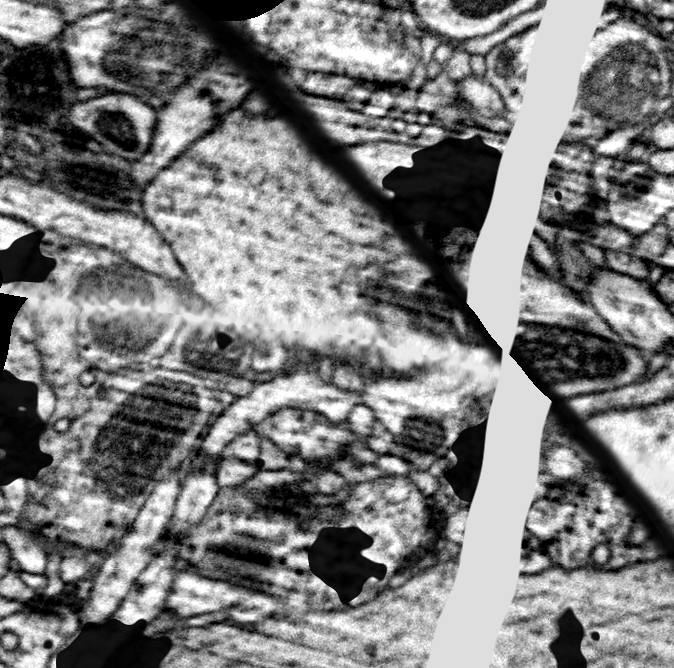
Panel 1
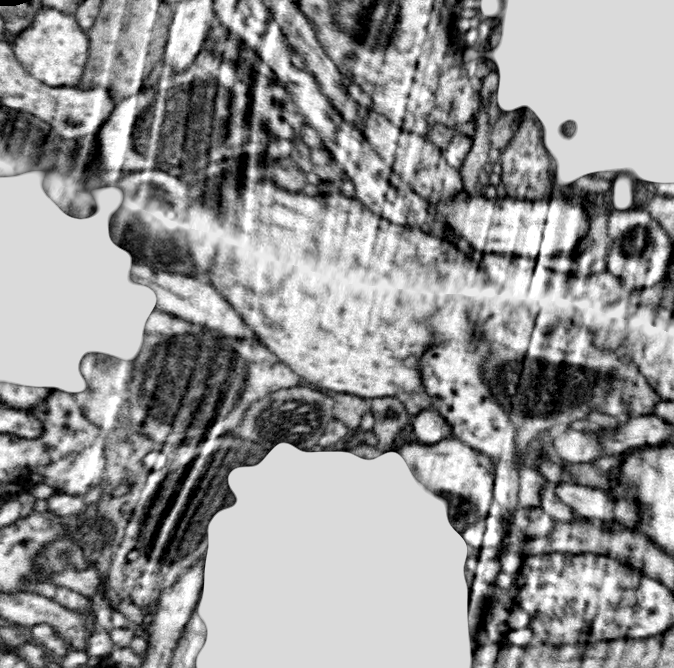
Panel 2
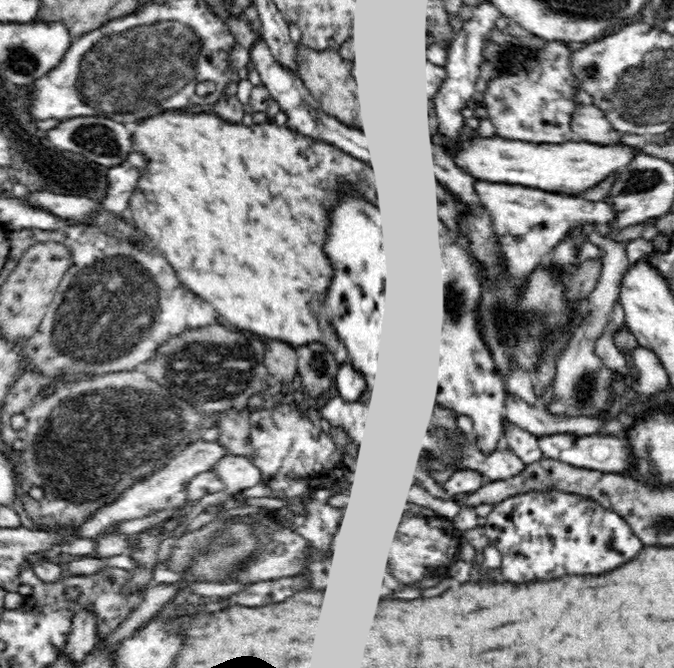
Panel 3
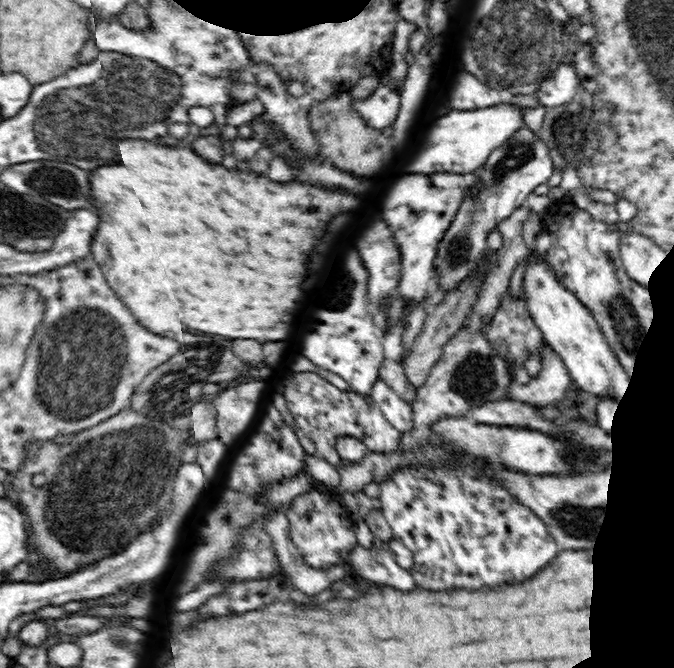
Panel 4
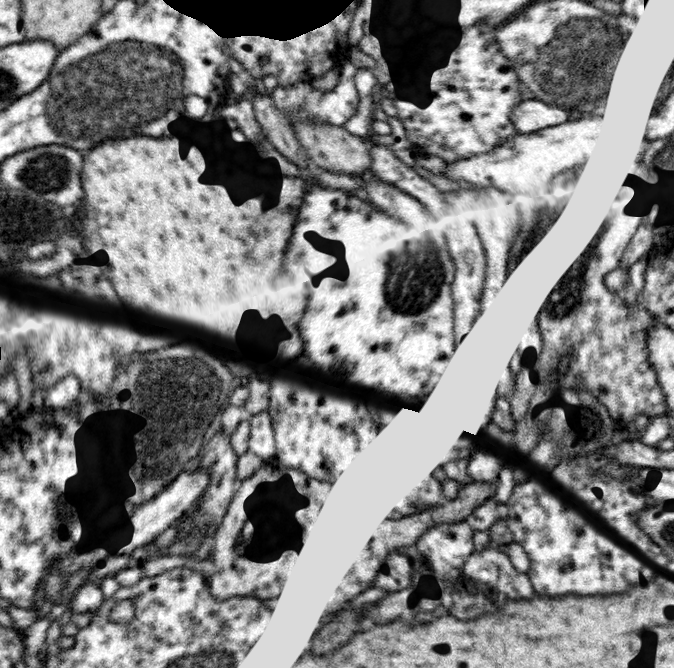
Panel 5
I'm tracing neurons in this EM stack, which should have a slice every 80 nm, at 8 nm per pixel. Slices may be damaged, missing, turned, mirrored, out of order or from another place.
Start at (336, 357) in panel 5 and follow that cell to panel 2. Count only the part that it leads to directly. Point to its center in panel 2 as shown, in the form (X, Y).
(451, 371)

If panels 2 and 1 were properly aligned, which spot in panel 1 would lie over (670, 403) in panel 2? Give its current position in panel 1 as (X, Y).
(642, 368)

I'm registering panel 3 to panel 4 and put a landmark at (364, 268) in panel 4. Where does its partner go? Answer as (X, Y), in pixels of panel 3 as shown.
(479, 272)

